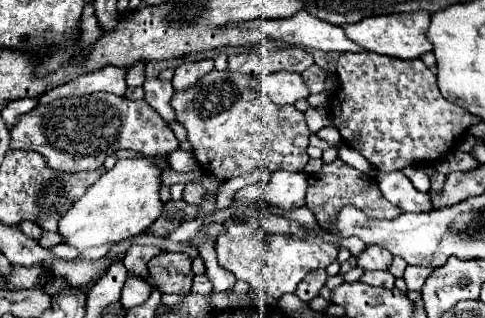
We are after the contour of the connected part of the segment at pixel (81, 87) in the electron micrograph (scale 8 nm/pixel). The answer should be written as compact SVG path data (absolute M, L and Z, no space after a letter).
M106 65L98 71L78 75L76 79L72 79L66 85L60 85L60 87L46 91L38 103L44 105L44 103L52 103L54 99L60 99L60 97L76 97L76 95L88 95L88 93L96 93L96 91L122 95L126 91L124 75L126 75L124 67Z

